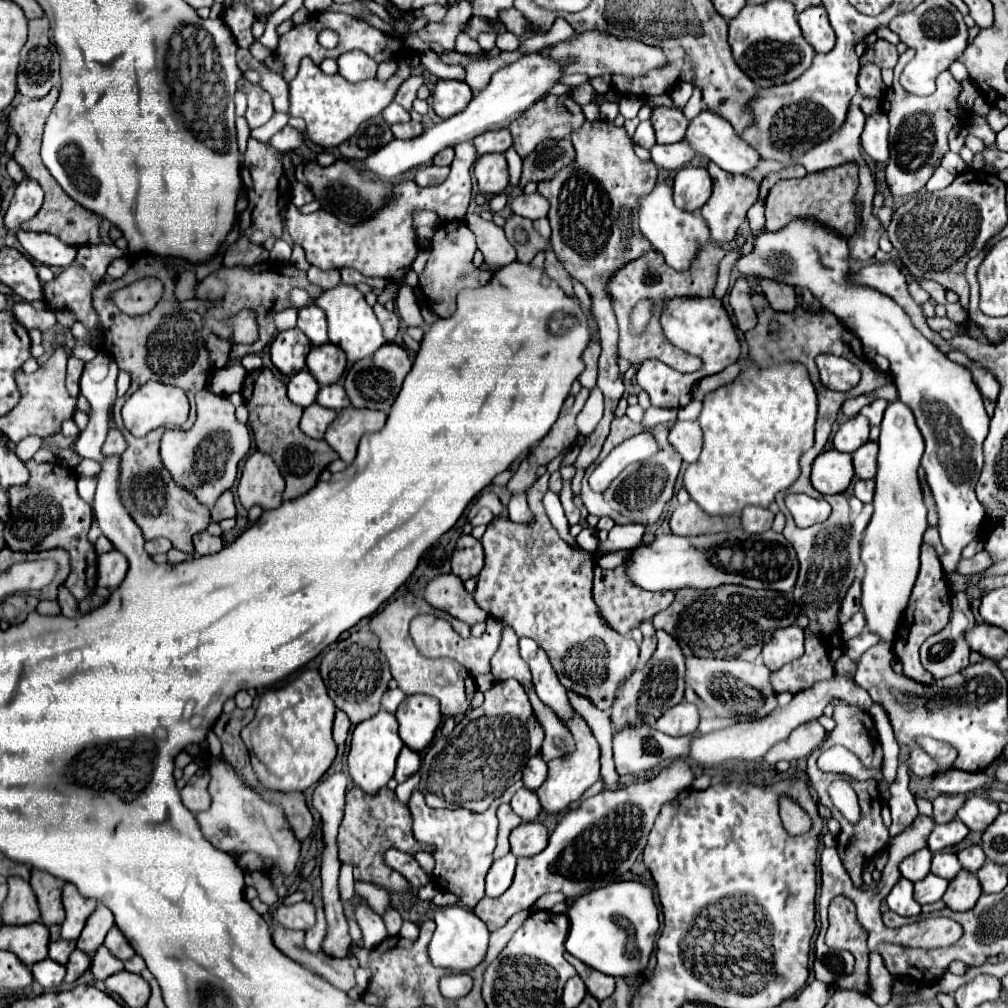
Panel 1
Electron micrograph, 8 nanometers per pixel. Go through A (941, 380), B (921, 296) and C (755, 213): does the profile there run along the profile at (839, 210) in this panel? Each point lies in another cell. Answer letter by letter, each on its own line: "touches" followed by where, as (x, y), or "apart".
A: touches (810, 220)
B: apart
C: touches (764, 214)

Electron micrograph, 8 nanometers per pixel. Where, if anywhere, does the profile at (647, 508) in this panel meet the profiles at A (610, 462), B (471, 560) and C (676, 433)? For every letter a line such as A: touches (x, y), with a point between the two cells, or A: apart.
A: touches (656, 444)
B: apart
C: touches (674, 447)

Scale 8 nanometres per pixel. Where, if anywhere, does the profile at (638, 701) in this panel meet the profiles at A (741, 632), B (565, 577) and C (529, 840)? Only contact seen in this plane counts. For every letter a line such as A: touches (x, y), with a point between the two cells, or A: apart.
A: touches (675, 639)
B: touches (612, 702)
C: apart

